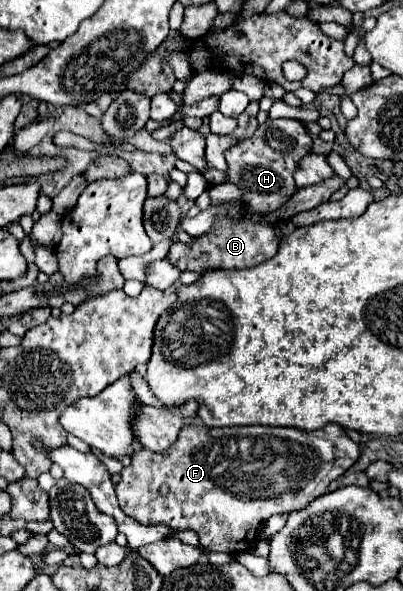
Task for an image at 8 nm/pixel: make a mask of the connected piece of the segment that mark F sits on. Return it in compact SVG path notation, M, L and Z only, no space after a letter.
M189 425L185 429L181 429L181 435L177 439L177 443L173 447L169 447L169 451L165 455L157 455L149 449L139 449L133 453L131 457L131 465L125 467L121 471L121 481L115 487L117 499L119 499L119 507L133 519L137 519L143 525L167 525L171 529L193 529L199 533L199 545L205 551L223 551L229 555L235 553L243 553L253 549L251 545L257 541L257 529L259 525L269 519L271 515L289 515L293 511L301 511L303 507L307 507L307 503L311 503L313 499L321 497L327 493L329 483L335 481L337 477L341 477L355 461L359 459L359 445L353 443L343 427L337 425L325 425L321 431L313 431L313 433L305 433L301 429L291 429L291 427L263 427L263 425L249 425L249 427L223 427L223 429L209 429L209 427L199 427L199 425Z

